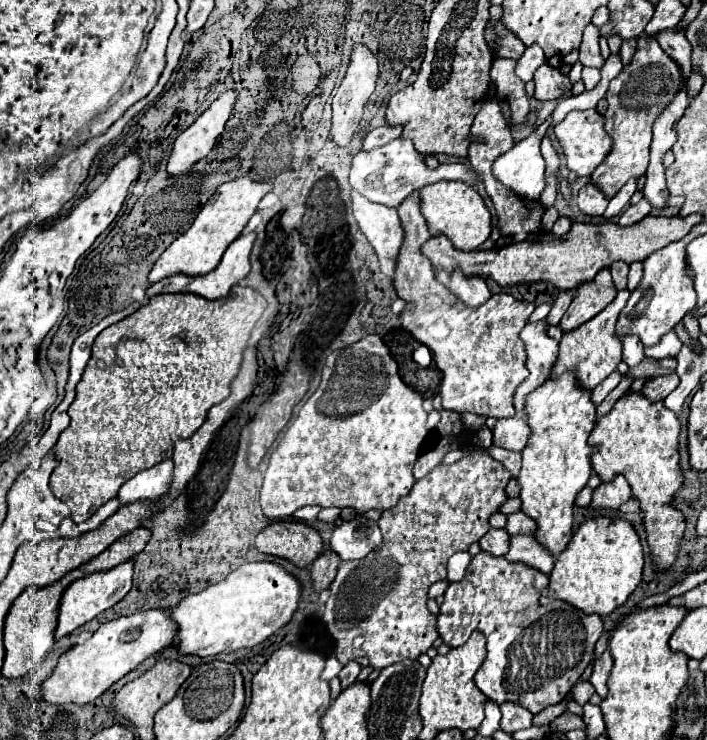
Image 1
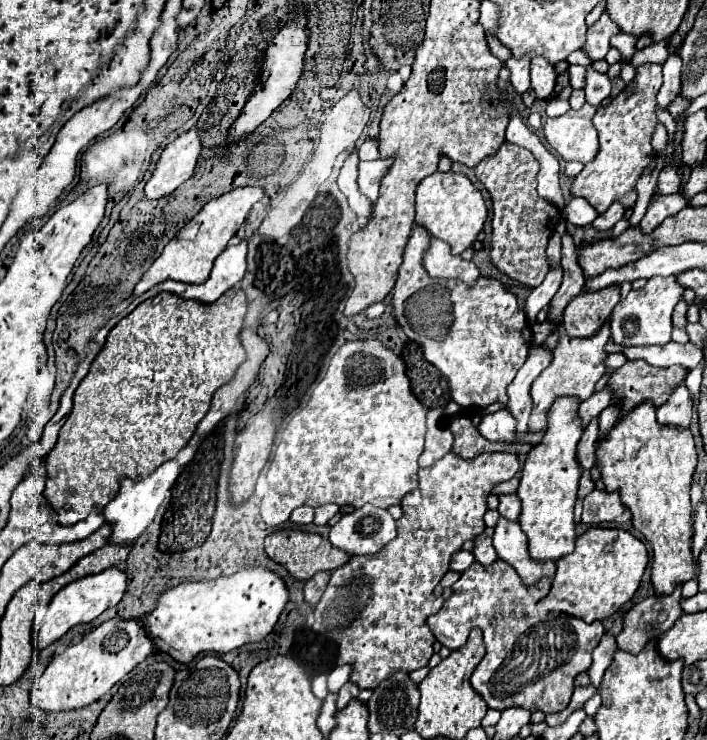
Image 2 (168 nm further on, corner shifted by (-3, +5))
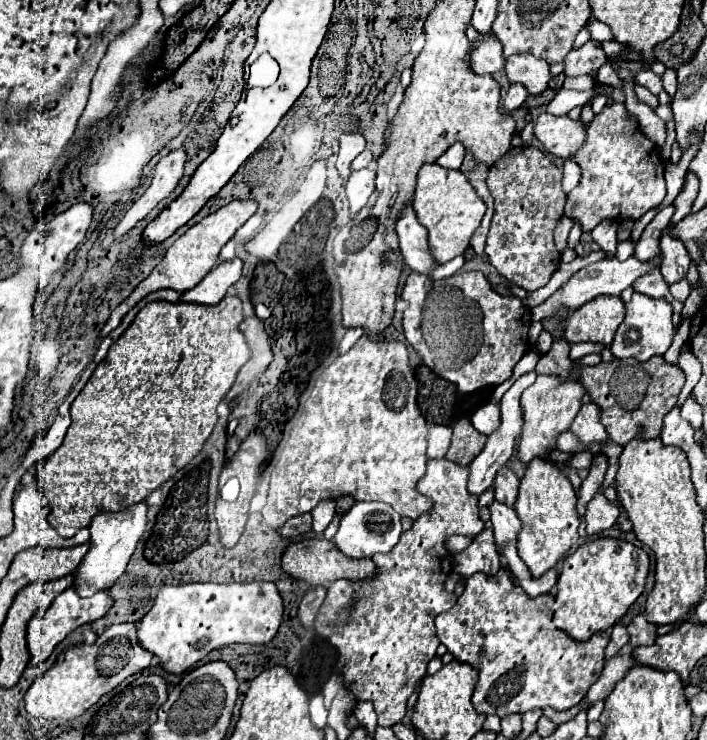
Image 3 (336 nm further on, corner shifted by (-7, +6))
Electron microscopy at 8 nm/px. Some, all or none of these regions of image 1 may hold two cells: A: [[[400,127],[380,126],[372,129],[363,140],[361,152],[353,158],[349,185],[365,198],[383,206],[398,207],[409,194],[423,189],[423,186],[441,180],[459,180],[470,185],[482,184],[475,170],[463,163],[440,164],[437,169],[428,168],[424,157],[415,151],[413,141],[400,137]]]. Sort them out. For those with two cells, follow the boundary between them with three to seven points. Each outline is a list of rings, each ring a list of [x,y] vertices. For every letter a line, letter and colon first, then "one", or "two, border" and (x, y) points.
A: two, border (399, 137), (373, 149), (361, 151)

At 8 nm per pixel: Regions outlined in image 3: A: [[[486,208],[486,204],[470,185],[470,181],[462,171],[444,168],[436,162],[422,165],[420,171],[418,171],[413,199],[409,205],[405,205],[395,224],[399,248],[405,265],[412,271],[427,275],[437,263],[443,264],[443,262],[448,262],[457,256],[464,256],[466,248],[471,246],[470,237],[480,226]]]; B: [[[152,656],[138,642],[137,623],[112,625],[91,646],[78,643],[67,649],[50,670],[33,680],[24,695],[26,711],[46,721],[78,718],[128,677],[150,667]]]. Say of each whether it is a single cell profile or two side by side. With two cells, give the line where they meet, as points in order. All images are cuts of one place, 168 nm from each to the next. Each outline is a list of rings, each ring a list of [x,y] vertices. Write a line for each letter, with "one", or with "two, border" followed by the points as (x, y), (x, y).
A: two, border (410, 204), (418, 222), (426, 230), (429, 253), (437, 262)
B: one

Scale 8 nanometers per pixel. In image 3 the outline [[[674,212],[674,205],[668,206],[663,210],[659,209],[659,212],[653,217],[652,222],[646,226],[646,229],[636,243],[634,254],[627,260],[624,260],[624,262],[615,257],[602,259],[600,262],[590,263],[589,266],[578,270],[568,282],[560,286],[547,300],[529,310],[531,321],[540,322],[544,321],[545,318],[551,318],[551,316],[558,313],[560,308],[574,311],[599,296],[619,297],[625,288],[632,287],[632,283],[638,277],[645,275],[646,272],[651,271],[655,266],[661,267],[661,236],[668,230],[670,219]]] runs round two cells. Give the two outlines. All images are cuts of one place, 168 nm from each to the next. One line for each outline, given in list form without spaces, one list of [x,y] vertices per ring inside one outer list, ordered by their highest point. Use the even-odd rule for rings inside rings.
[[[674,205],[659,209],[636,243],[633,256],[640,261],[651,261],[660,256],[661,236],[668,230],[674,212]]]
[[[632,255],[627,260],[624,260],[624,262],[614,257],[611,259],[602,259],[600,262],[594,262],[594,264],[590,263],[589,266],[581,268],[573,274],[574,276],[568,282],[564,283],[563,286],[560,286],[547,300],[529,310],[531,321],[540,322],[544,321],[545,318],[551,318],[551,316],[558,313],[560,308],[574,311],[599,296],[619,297],[625,288],[632,287],[632,283],[638,277],[645,275],[646,272],[651,271],[655,266],[661,267],[660,256],[651,261],[640,261]]]

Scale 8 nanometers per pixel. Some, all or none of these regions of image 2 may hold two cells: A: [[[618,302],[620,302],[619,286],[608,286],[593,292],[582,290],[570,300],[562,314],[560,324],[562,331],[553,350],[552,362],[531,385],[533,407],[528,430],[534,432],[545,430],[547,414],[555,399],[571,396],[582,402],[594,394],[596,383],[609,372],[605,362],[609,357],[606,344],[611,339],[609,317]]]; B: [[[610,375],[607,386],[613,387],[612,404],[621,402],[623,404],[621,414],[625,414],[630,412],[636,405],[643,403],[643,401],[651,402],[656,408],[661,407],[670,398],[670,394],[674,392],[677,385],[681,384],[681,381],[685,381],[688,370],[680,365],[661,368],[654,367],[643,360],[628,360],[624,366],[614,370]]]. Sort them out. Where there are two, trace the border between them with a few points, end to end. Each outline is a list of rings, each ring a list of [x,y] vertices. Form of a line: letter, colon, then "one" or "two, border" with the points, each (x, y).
A: two, border (608, 320), (589, 336), (571, 336), (562, 331)
B: one

